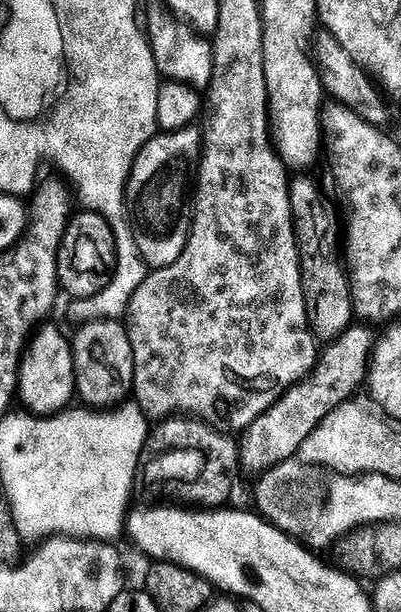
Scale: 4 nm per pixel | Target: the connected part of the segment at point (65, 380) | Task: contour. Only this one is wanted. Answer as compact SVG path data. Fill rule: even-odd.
M43 325L32 334L27 350L23 352L23 364L19 367L19 390L18 398L28 412L40 417L57 415L61 411L68 410L72 406L71 398L76 398L75 390L75 355L71 352L72 340L59 327L47 327Z

